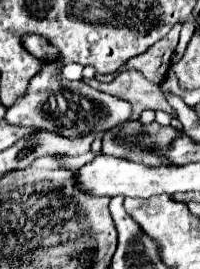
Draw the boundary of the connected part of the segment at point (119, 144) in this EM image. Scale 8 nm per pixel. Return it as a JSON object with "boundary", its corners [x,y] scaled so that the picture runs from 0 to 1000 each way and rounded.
{"boundary":[[[630,450],[520,494],[510,569],[730,613],[810,613],[810,576],[890,502],[910,494],[870,472],[810,472],[790,457],[730,472],[700,450]]]}

